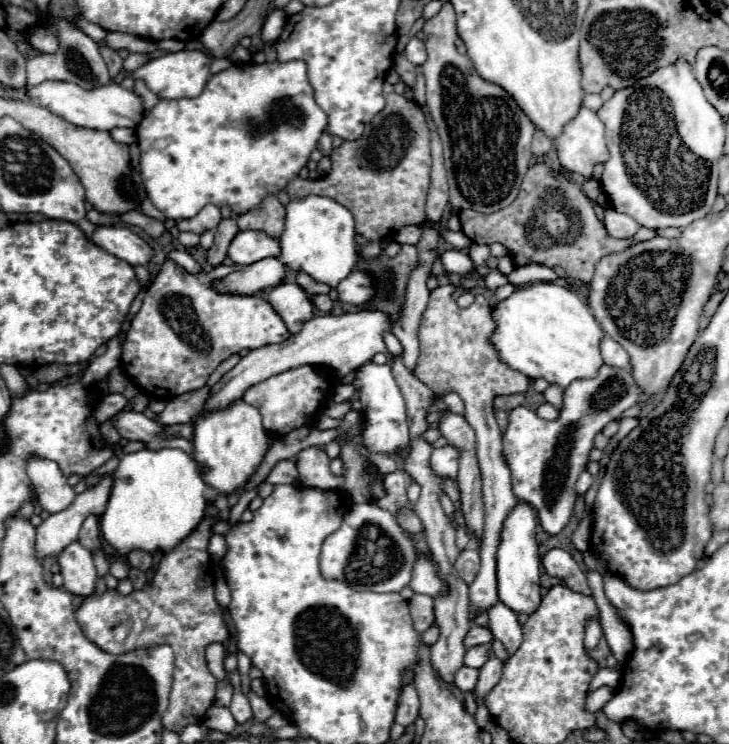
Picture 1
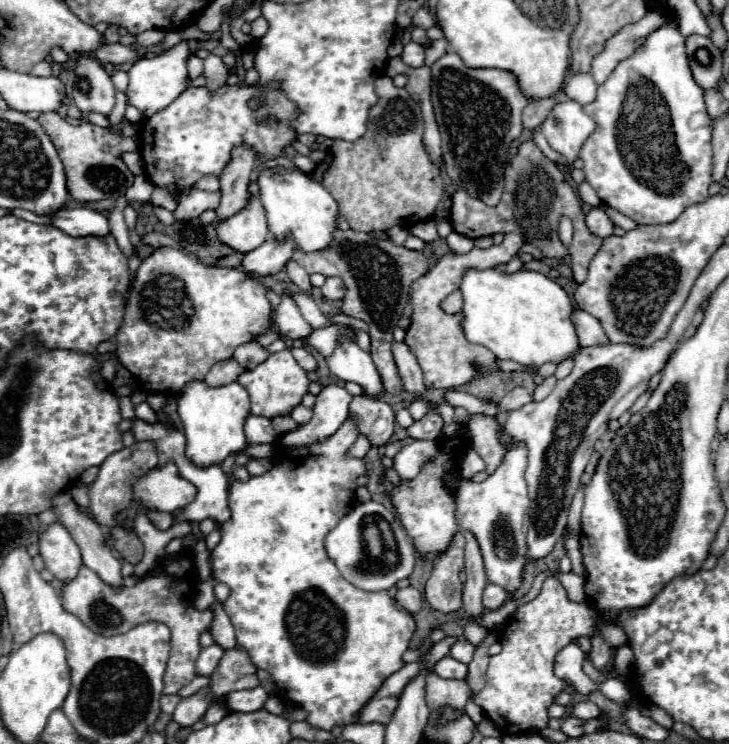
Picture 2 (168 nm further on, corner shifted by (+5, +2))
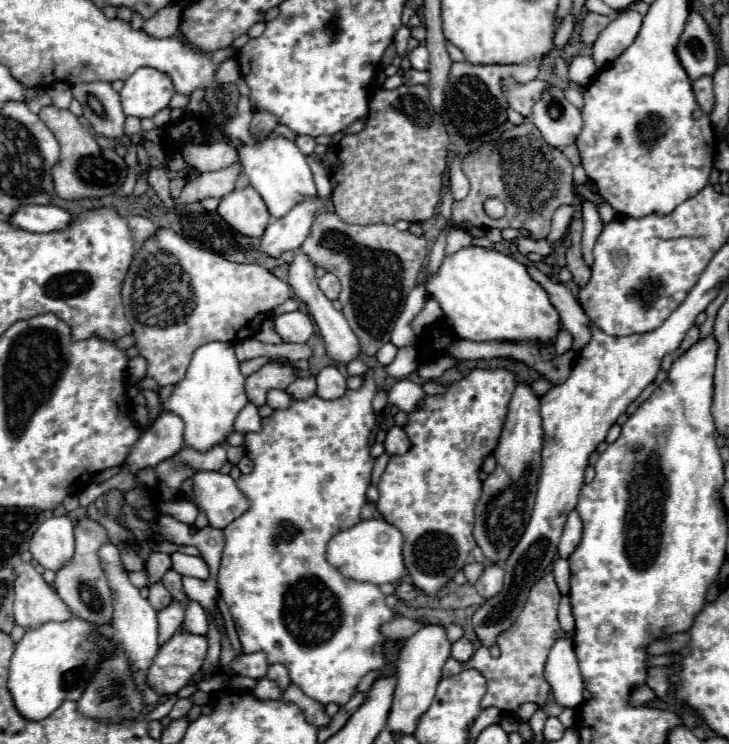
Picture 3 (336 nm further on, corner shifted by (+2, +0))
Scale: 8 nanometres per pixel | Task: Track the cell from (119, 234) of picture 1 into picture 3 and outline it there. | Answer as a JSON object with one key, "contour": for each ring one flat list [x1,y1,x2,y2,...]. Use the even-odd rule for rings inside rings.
{"contour":[[25,205,19,207,11,217,9,223,17,229,33,231,33,233,49,233,57,229,65,229,73,217,59,207,53,205]]}

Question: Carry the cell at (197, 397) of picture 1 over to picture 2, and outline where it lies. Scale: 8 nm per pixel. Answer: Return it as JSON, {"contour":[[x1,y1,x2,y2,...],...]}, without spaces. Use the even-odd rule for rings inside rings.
{"contour":[[236,359,220,361,220,363,216,363,216,365,210,369,210,373,206,375,206,385,210,385,210,387,228,385,228,383,236,381,242,371,244,371,244,369,240,367,240,363,238,363]]}

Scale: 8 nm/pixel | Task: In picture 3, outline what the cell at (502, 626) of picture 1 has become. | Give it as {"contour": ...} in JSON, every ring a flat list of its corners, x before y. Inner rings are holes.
{"contour":[[491,563,491,565,485,565,483,573,481,573,481,579,477,579,475,583,475,589,481,597,489,599,493,595,497,595,503,587,503,565,501,563]]}

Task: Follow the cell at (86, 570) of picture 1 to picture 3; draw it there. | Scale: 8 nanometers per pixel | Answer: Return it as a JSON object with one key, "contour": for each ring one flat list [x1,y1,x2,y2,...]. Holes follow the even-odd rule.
{"contour":[[67,515,45,519,29,541,33,559,45,569,59,571,73,557,73,529,75,521]]}

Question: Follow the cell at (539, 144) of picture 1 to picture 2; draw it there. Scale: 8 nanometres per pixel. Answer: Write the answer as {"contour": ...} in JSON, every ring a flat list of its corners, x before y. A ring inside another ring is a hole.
{"contour":[[542,99,542,101,530,101,524,109,524,115,522,115,522,123,524,123,524,129,532,131,536,127,542,125,542,121,546,119,546,113,550,113,550,109,556,105,558,99]]}

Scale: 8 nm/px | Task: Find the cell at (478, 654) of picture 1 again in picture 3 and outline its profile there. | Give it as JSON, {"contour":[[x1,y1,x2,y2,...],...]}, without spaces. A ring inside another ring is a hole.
{"contour":[[459,639,459,641,455,641,453,645,451,645,451,657,453,659,457,659,457,661,467,661,469,657,473,655,473,645,471,645,471,641,469,639]]}

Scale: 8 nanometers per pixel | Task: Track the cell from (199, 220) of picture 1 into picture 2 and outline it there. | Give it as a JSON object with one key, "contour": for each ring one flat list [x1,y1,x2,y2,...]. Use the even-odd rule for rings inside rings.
{"contour":[[190,189,188,193,180,195,178,209,174,211,174,217,178,221,190,221,200,217,206,209,216,209,220,203,220,193]]}

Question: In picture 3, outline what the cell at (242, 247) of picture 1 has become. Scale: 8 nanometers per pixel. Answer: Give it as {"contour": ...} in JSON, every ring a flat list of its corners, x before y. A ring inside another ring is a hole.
{"contour":[[235,187,229,195,219,199,219,215,239,233,249,237,261,237,271,215,261,195,251,187]]}

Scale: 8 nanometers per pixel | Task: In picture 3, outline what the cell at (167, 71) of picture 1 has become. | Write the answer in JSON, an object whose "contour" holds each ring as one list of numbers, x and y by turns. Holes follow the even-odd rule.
{"contour":[[151,67,137,69,121,89,121,105,125,115,133,117,153,117,165,109,173,97,171,79]]}

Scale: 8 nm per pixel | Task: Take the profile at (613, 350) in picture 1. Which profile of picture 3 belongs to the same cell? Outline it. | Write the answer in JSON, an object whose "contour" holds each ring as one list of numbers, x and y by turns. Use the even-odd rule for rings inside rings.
{"contour":[[527,265,527,271,531,279,535,279,549,293,549,299,561,317,561,325,573,335,573,351,579,351,591,339,589,317,585,315,583,307,563,283,553,281,533,265]]}

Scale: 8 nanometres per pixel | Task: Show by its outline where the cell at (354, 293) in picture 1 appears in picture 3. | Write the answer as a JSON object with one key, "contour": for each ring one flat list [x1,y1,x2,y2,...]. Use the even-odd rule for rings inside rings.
{"contour":[[325,273,321,279,319,279,319,287,321,291,325,293,327,299,337,299,339,297,339,291,341,291,341,283,339,279,333,275,333,273]]}

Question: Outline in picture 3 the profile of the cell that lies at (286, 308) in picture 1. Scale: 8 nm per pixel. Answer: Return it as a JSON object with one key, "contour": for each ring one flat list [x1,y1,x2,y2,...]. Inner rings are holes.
{"contour":[[305,311,283,313,275,319,275,331,285,343,307,343,313,335,313,319]]}

